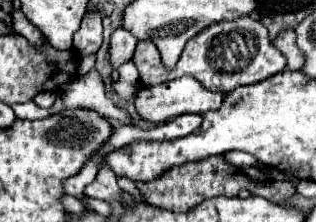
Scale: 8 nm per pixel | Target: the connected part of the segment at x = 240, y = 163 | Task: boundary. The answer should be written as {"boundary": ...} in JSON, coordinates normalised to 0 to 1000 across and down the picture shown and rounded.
{"boundary":[[[728,676],[728,694],[709,694],[703,712],[715,712],[715,730],[728,730],[734,748],[753,748],[753,757],[791,757],[791,748],[829,748],[823,730],[810,730],[804,703],[778,694],[778,685],[747,685],[747,676]]]}

